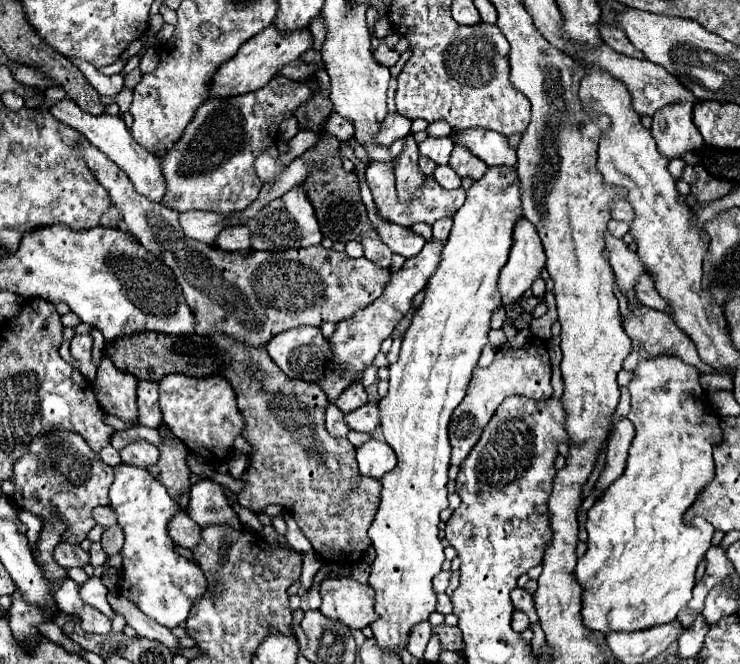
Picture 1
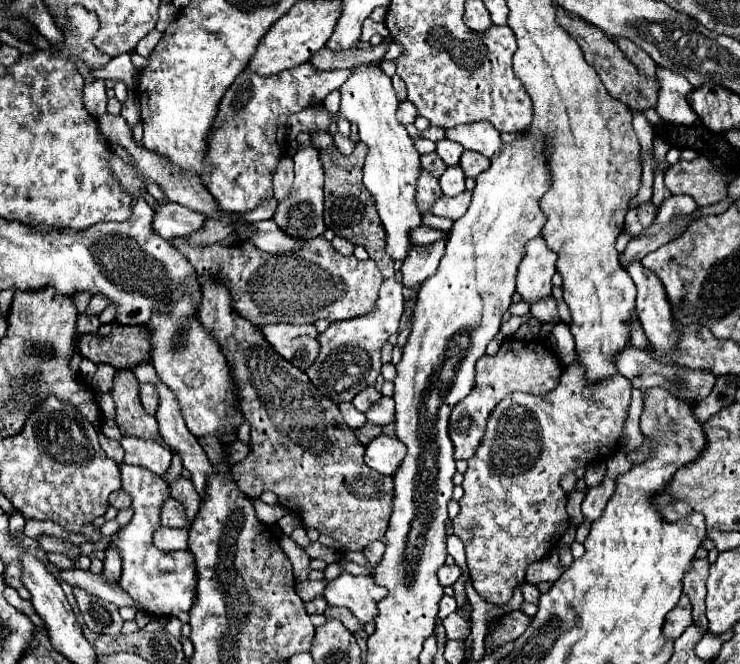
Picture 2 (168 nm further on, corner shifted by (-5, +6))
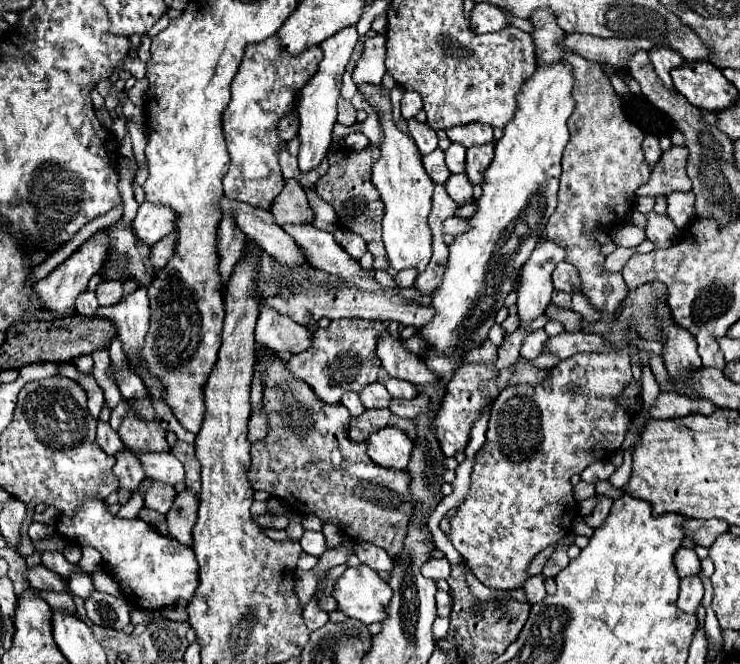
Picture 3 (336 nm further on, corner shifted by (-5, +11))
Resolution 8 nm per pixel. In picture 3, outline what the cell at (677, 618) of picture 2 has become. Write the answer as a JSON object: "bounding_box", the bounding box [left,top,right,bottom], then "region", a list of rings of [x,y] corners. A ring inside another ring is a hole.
{"bounding_box":[677,575,703,613],"region":[[[697,575],[681,579],[681,591],[679,591],[677,607],[683,613],[695,613],[701,599],[703,599],[703,583],[701,583],[701,579]]]}

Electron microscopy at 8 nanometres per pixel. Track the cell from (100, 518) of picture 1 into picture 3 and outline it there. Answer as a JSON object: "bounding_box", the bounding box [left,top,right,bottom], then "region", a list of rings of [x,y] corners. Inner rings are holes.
{"bounding_box":[113,449,145,493],"region":[[[123,449],[121,453],[117,453],[115,459],[117,459],[117,463],[113,467],[113,473],[119,479],[119,489],[133,493],[141,485],[141,481],[145,479],[141,463],[137,461],[137,457],[129,449]]]}

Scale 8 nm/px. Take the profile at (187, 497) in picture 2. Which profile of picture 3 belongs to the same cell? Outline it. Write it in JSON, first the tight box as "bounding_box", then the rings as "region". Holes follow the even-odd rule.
{"bounding_box":[167,489,199,545],"region":[[[185,489],[175,497],[173,509],[167,513],[169,533],[183,545],[191,545],[191,529],[197,519],[197,507],[199,507],[197,495],[191,489]]]}

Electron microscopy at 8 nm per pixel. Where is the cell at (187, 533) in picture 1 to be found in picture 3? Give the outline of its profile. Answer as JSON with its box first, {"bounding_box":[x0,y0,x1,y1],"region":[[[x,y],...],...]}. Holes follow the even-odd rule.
{"bounding_box":[139,481,177,515],"region":[[[143,481],[139,491],[143,491],[143,495],[145,495],[145,507],[149,507],[161,515],[169,513],[169,509],[173,507],[175,495],[177,495],[173,485],[165,485],[159,481]]]}

